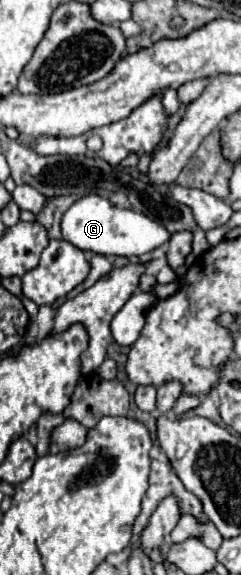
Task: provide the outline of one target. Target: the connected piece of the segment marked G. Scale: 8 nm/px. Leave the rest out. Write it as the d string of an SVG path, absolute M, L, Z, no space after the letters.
M90 194L76 200L62 216L62 238L74 244L76 248L90 250L94 254L134 258L168 242L170 232L162 224L156 224L152 218L140 212L134 212L130 208L120 208L104 196Z

